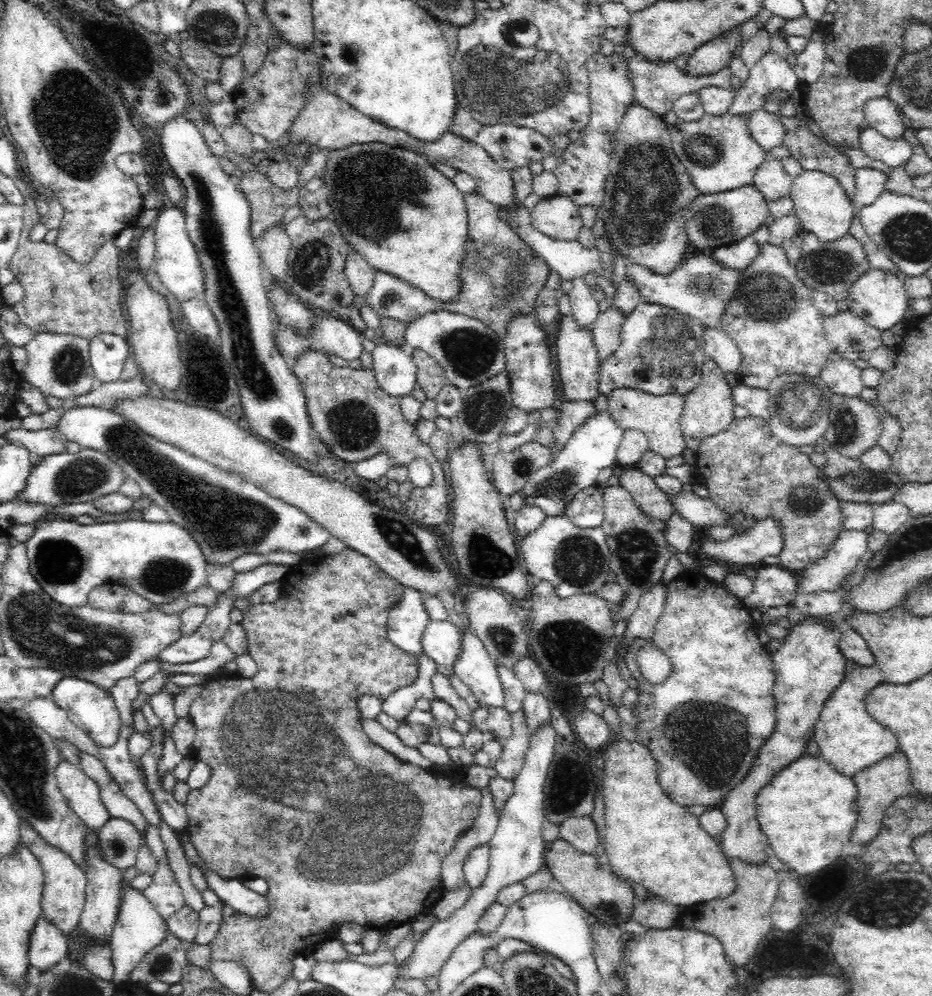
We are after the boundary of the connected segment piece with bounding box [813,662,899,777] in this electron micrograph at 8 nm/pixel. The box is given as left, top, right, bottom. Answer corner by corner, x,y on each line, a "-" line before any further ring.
850,662
844,680
824,702
818,723
814,726
813,738
820,747
823,762
827,762
839,774
852,777
856,772
880,762
899,748
893,732
874,720
865,707
866,695
884,682
882,671
876,663
866,667

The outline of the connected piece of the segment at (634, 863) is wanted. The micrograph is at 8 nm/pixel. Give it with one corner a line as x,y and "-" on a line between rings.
616,736
601,750
606,808
605,853
612,874
625,882
644,886
649,894
663,902
684,908
730,896
735,879
729,859
688,808
666,798
648,748
637,739
628,742

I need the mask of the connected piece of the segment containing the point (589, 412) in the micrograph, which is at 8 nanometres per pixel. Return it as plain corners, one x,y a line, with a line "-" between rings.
582,401
576,403
565,402
562,409
559,410
557,425
552,429
554,446
549,448
552,454
556,455
564,448
566,442
570,440
570,436
588,420
595,416
597,410
594,403
584,403

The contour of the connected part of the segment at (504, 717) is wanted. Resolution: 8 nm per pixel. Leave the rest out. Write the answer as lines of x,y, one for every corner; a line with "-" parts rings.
476,706
472,721
486,739
495,738
504,743
512,734
512,715
506,707

